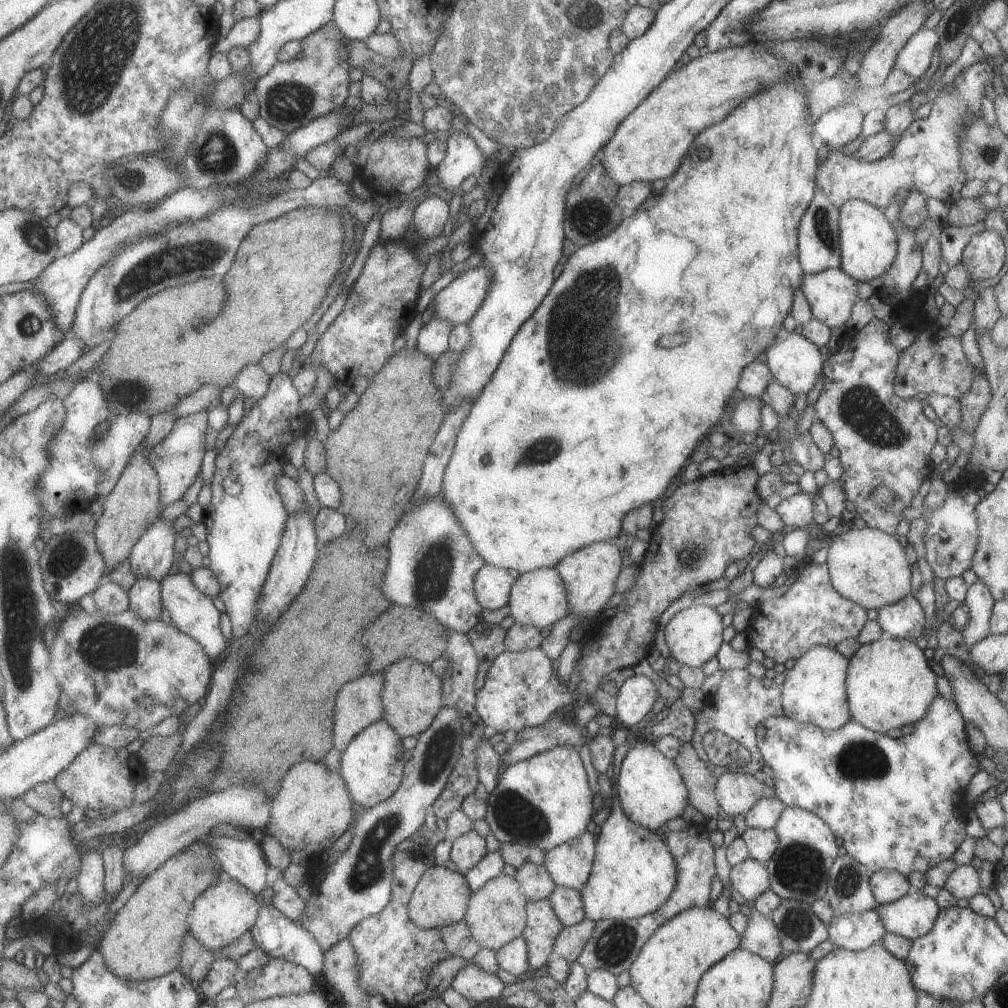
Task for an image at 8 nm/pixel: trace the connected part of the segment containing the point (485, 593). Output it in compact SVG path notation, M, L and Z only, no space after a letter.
M487 564L477 578L476 588L480 604L490 610L510 605L513 588L522 575L518 570Z

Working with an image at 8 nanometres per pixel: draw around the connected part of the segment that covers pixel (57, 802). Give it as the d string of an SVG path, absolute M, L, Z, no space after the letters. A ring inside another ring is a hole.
M56 781L44 782L36 785L24 796L25 802L48 818L62 818L62 802L65 794L60 790Z

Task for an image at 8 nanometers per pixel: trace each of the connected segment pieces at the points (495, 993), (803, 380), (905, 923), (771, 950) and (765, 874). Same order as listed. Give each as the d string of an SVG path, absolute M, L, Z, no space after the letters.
M476 962L464 968L456 977L453 987L476 1003L501 999L506 990L506 982L492 972L484 970Z
M788 332L786 338L777 338L773 345L765 350L765 353L766 364L774 379L784 388L790 390L795 397L800 396L800 394L808 394L818 380L822 378L825 358L820 353L819 348L810 340L804 338L802 334Z
M917 890L896 902L879 905L877 909L887 932L900 934L912 941L928 934L940 914L936 899Z
M752 910L748 928L740 936L740 947L758 954L774 964L785 954L780 940L780 932L770 917Z
M748 858L730 870L730 882L740 901L751 905L770 888L770 874L765 863Z

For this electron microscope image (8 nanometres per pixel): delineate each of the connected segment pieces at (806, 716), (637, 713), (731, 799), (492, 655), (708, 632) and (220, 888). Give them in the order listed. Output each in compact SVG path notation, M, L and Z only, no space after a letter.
M813 646L796 659L794 667L786 671L782 685L782 706L785 715L794 722L813 724L822 730L840 730L852 721L847 698L847 668L849 660L836 649Z
M634 675L624 681L617 696L615 718L627 729L647 718L659 694L652 680L644 675Z
M727 770L717 777L716 798L721 810L731 816L745 815L764 797L776 797L772 787L742 770Z
M484 620L471 632L481 664L480 674L476 684L478 690L482 690L487 685L496 660L507 651L508 634L509 630L506 630L504 626Z
M692 604L685 610L680 610L664 628L665 640L670 649L671 656L680 664L690 668L701 667L706 664L722 646L722 617L718 611L706 605Z
M238 879L220 881L196 901L191 916L191 935L204 946L219 952L242 938L244 934L254 932L260 920L260 900L263 900L260 895L255 894Z

